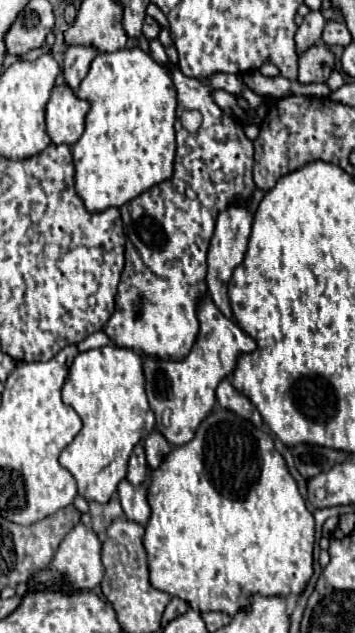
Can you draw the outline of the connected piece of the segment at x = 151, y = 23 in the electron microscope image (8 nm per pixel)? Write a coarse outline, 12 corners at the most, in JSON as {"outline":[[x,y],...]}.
{"outline":[[145,17],[143,35],[157,39],[161,27],[153,17]]}

